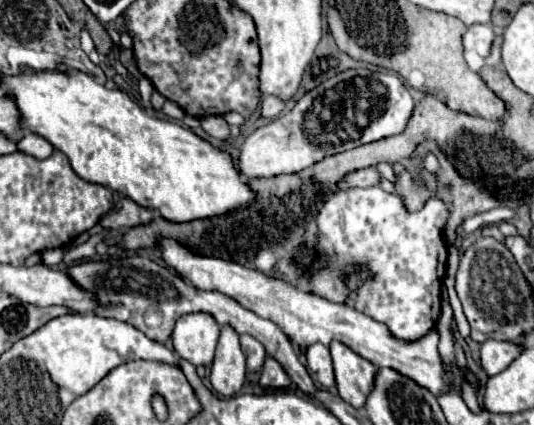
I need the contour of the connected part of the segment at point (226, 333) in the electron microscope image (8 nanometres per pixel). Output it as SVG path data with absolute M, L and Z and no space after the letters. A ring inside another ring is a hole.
M221 327L221 337L211 367L211 385L217 395L233 397L245 381L245 355L239 345L239 333L229 327Z

